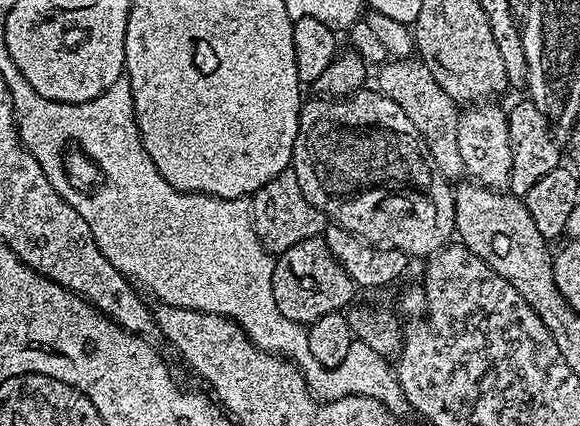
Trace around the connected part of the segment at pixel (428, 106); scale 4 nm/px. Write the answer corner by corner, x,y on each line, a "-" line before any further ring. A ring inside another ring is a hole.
390,58
377,69
377,72
377,91
392,98
392,102
396,102
396,106
400,106
400,110
404,110
408,118
412,118
412,126
416,126
416,130
420,131
421,137
428,144
432,158
436,161
436,166
439,166
446,178
459,179
458,176
463,175
465,171
463,159
459,154
459,105
455,104
452,98
448,98
444,90
440,90
440,82
432,78
428,66
422,63
421,59

